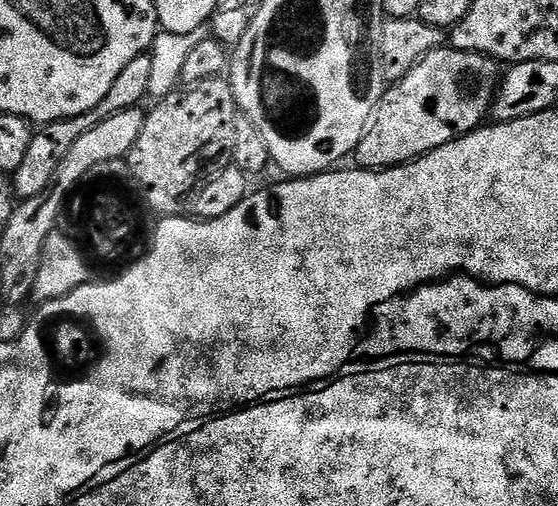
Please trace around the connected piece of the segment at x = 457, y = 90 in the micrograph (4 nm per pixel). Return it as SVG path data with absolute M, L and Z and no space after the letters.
M450 47L433 50L420 59L409 75L384 92L371 124L355 148L354 164L376 171L396 169L480 128L488 120L500 80L500 66L486 53Z

